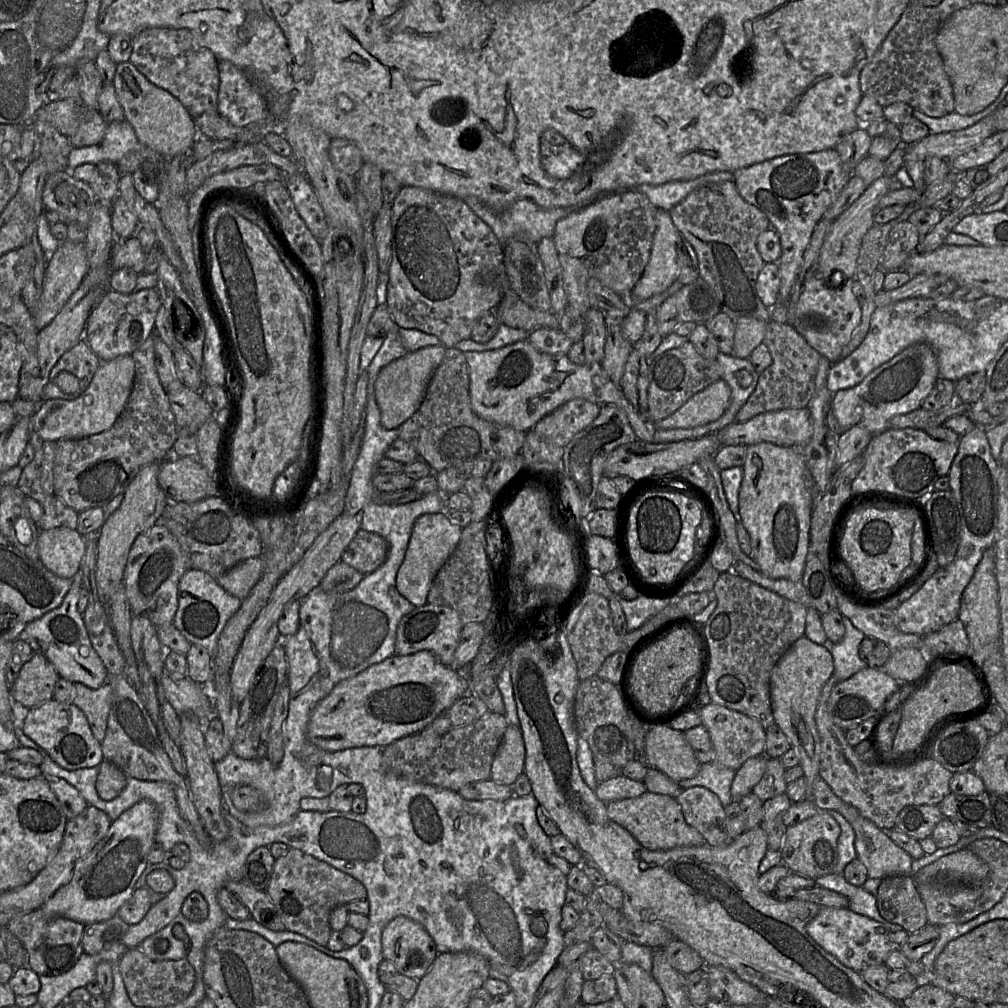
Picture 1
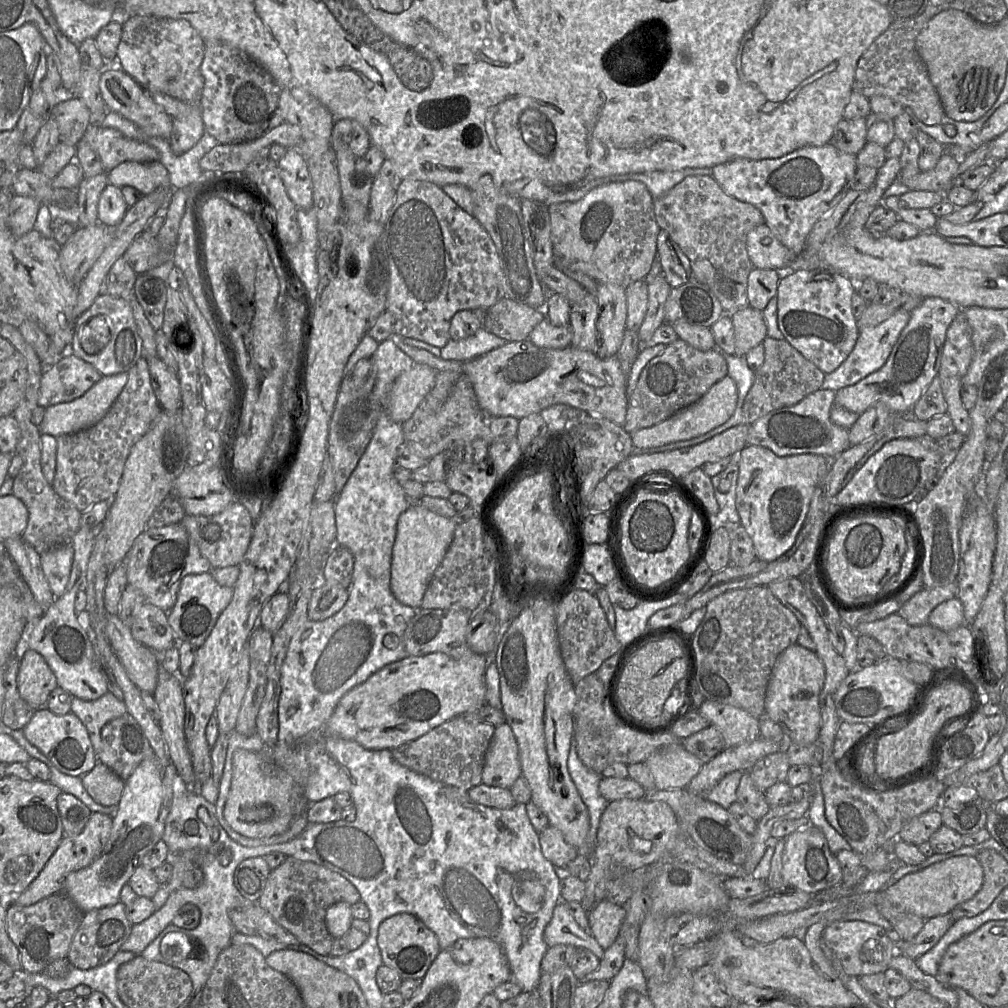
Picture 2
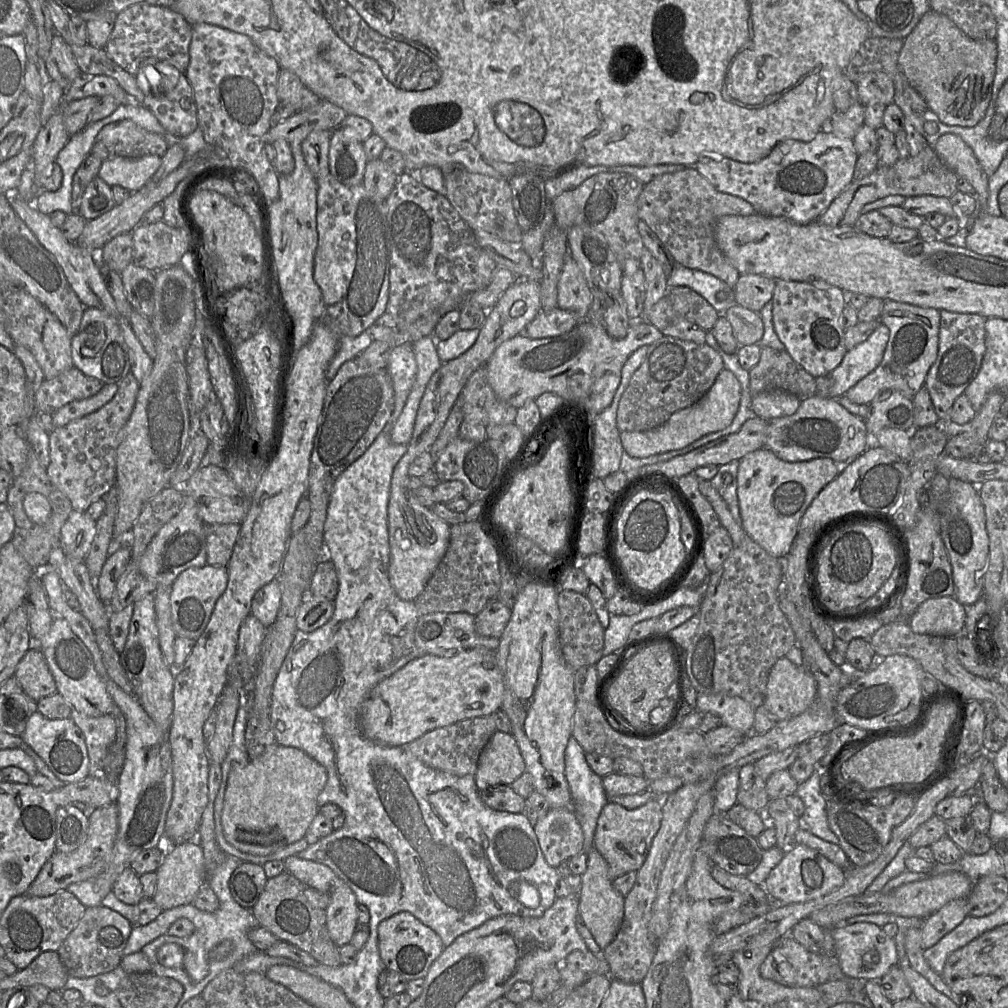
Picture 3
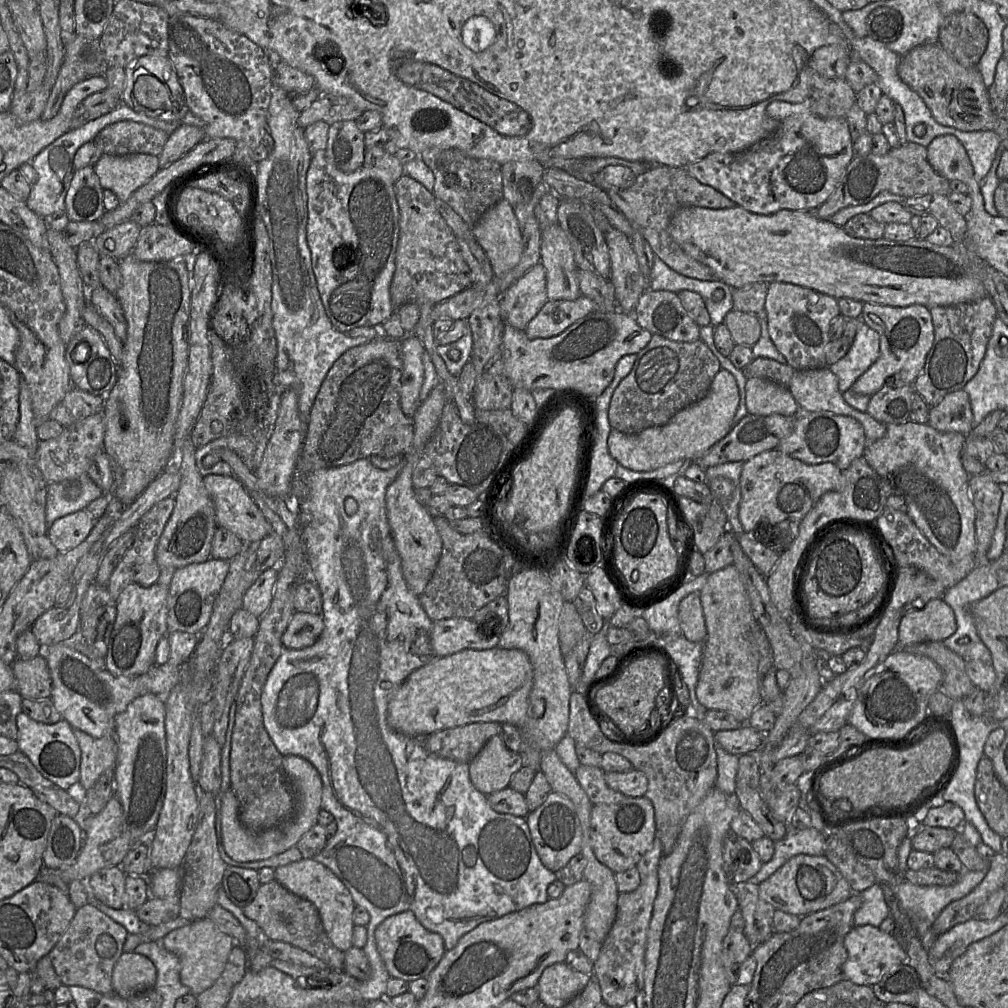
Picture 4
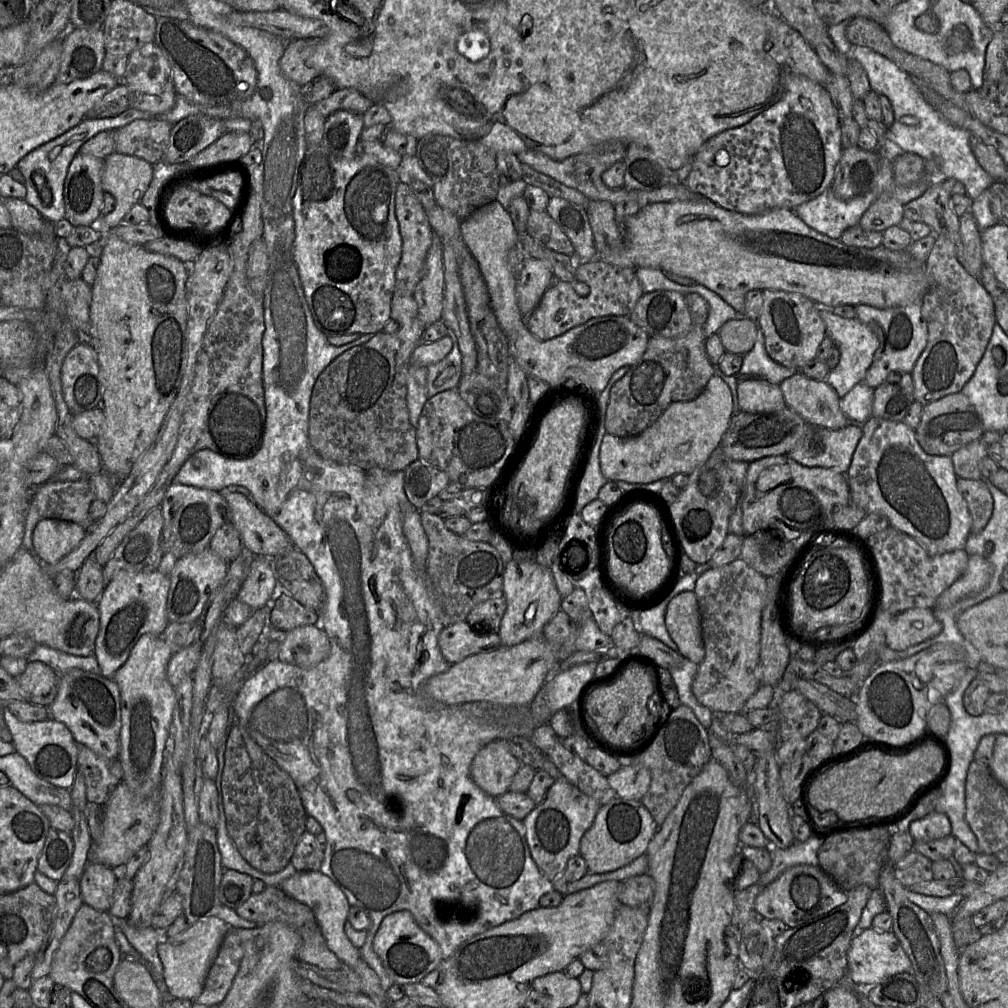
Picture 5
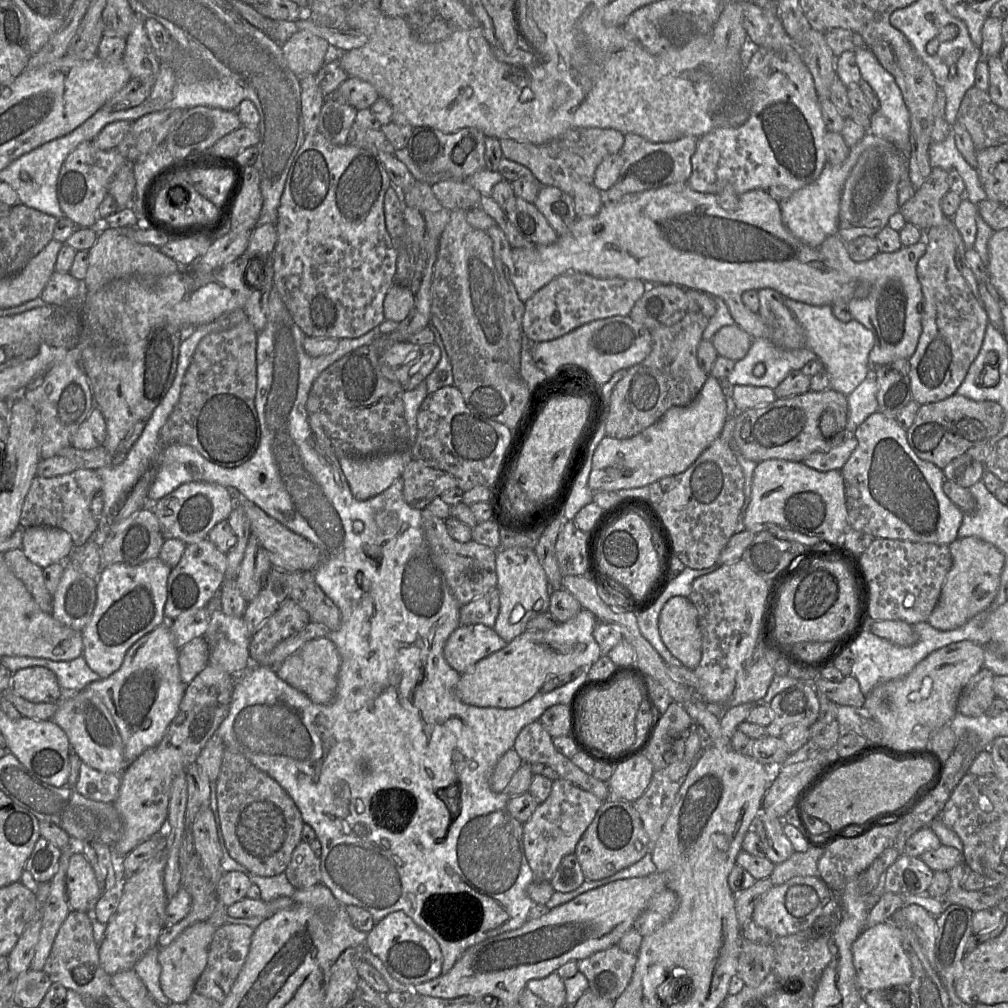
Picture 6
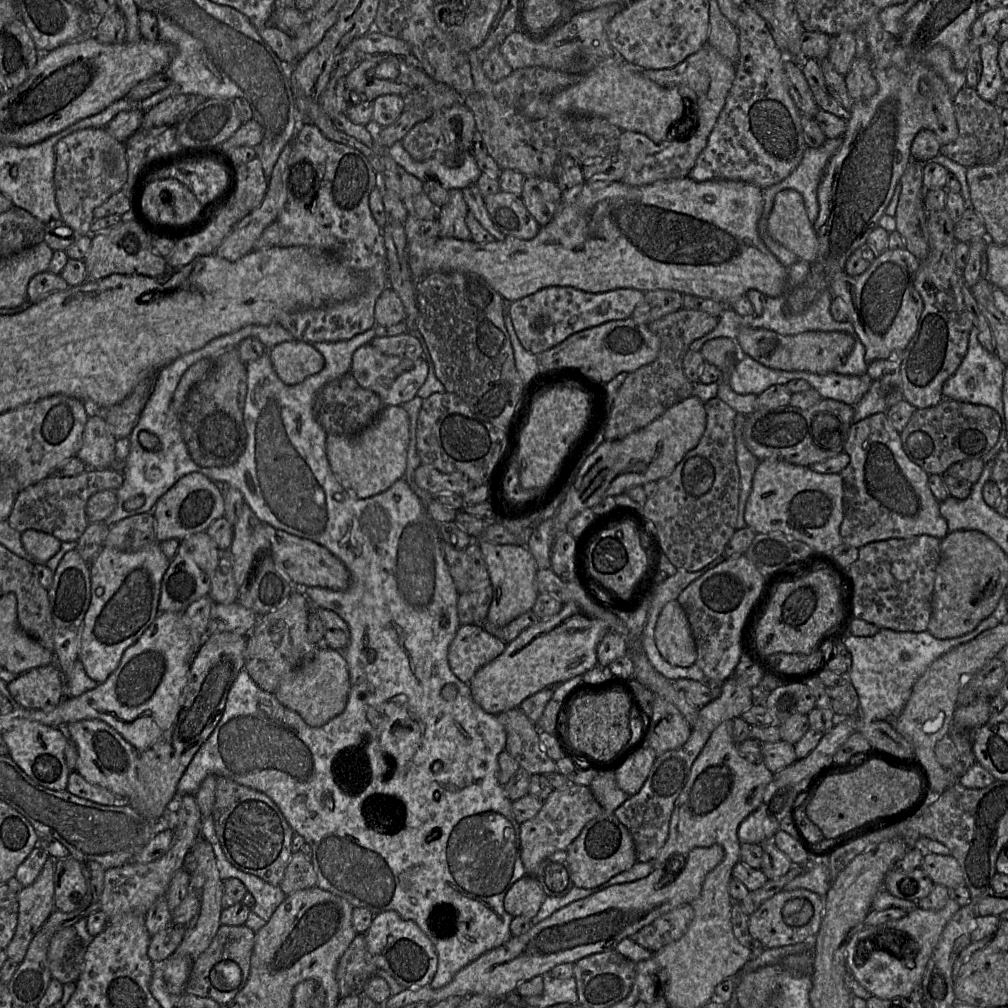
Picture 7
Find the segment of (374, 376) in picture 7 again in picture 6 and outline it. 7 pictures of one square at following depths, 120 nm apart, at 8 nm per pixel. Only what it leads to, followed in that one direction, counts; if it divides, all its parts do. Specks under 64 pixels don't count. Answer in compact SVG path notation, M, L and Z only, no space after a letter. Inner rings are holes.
M400 342L387 348L380 357L385 377L399 382L404 391L413 390L433 371L441 359L438 344L415 345Z

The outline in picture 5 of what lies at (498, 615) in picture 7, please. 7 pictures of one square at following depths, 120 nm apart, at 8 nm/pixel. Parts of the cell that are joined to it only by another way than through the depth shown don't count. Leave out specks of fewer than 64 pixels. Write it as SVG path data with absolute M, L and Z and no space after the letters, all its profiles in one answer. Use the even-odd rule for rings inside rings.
M511 560L505 565L502 590L507 608L498 634L503 647L511 647L530 638L541 637L544 626L561 610L562 597L552 574L535 560Z

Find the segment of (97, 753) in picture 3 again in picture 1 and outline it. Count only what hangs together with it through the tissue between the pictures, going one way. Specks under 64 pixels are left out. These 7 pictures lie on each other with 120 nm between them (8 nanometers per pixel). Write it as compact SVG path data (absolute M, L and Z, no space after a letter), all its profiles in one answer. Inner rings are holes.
M107 682L99 689L91 689L82 683L74 685L72 703L85 714L93 736L101 743L113 702L112 687Z

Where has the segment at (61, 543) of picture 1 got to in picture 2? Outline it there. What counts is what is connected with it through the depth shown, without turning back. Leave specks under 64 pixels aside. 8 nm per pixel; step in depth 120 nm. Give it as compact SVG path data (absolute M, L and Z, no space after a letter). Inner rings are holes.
M70 542L41 554L42 569L55 599L60 597L66 589L73 557L74 548Z

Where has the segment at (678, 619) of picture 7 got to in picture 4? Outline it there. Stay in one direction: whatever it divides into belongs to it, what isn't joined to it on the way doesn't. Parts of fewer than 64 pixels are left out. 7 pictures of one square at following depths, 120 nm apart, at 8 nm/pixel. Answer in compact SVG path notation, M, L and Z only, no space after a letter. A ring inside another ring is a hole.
M699 592L683 598L679 604L678 617L683 636L691 642L704 642L707 632Z

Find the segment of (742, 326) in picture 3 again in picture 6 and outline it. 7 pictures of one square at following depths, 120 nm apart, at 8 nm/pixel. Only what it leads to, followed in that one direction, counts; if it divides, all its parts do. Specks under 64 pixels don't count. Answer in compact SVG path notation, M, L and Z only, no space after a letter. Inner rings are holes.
M734 324L721 328L710 341L718 356L737 362L746 356L753 339L738 325Z

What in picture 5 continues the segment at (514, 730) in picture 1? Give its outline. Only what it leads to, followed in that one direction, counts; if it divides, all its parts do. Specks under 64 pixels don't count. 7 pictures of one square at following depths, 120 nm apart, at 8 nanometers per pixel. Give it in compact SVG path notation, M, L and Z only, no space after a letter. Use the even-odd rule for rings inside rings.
M494 740L476 754L470 765L470 776L482 791L497 798L509 790L521 765L510 752L507 740Z

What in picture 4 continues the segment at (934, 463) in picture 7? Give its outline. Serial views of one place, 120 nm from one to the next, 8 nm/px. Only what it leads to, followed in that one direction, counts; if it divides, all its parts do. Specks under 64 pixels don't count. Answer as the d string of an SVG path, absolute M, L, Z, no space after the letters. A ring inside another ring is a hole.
M963 389L947 394L938 405L930 407L927 424L940 432L968 435L974 428L969 395Z

